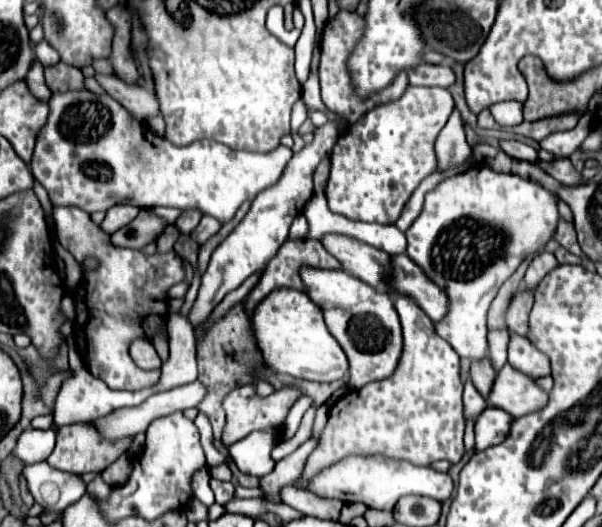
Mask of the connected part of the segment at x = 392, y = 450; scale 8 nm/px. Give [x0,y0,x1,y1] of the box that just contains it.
[295,296,465,490]

